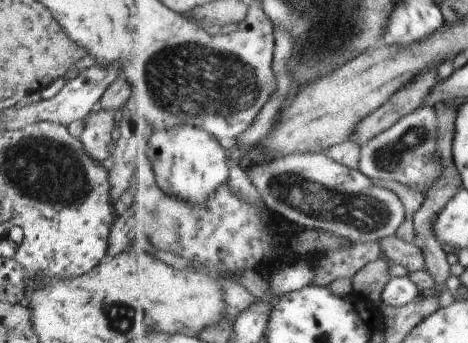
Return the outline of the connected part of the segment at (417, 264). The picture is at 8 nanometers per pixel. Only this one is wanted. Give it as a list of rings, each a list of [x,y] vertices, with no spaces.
[[[397,235],[381,238],[379,241],[383,256],[391,264],[405,266],[410,272],[425,270],[425,258],[422,249],[414,241],[404,241]]]

